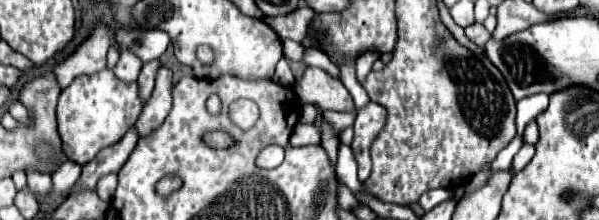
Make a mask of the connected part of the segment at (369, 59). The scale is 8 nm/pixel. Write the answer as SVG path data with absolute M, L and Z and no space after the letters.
M363 53L359 59L357 59L357 65L355 65L355 73L357 73L357 81L363 85L367 73L371 71L371 65L375 63L375 59L379 59L375 53L369 55L369 53Z

